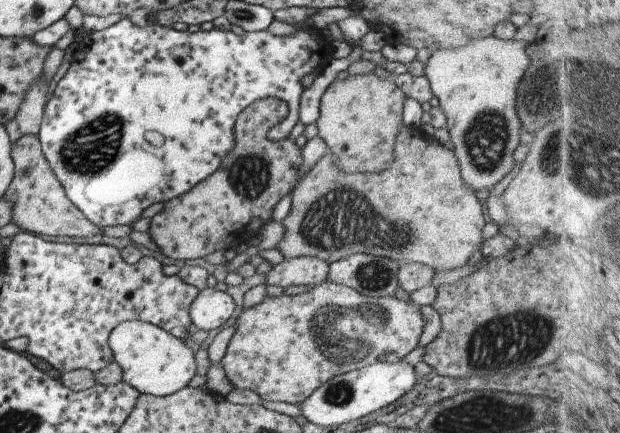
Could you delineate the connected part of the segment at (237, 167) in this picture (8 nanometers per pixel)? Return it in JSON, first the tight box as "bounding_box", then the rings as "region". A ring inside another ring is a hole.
{"bounding_box":[146,97,301,261],"region":[[[263,97],[249,105],[237,115],[233,123],[233,147],[223,157],[219,167],[204,180],[195,184],[184,194],[171,198],[162,205],[162,209],[152,215],[146,232],[150,240],[159,248],[161,255],[173,261],[191,261],[199,259],[213,251],[224,251],[229,247],[246,227],[255,225],[262,227],[271,218],[273,207],[283,195],[292,191],[296,184],[297,171],[301,167],[301,148],[295,145],[293,138],[271,140],[267,133],[273,126],[281,122],[287,114],[287,104],[276,97]]]}

